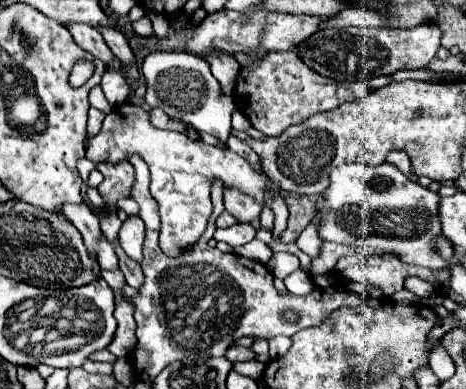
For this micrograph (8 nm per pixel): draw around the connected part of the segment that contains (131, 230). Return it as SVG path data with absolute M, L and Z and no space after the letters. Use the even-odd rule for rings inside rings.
M128 217L122 223L122 229L118 233L120 245L126 253L132 255L132 259L142 261L142 241L144 241L144 223L140 217Z

